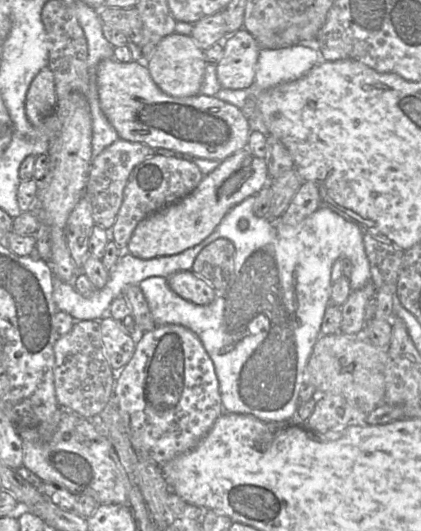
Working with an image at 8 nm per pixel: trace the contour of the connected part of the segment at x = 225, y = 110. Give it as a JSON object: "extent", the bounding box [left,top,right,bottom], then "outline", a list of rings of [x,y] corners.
{"extent":[96,57,251,162],"outline":[[[113,57],[104,59],[97,66],[96,80],[100,108],[121,139],[143,143],[153,149],[164,148],[218,162],[240,150],[247,149],[251,131],[241,109],[215,96],[167,95],[155,84],[144,61],[122,63]]]}

